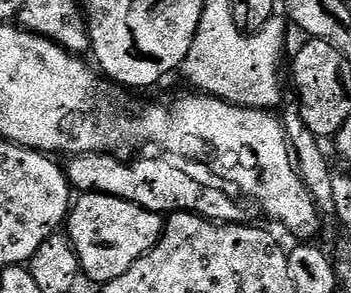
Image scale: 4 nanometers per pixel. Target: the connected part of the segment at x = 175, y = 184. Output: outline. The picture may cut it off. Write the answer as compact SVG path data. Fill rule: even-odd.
M105 155L74 156L68 161L69 183L78 193L102 192L162 214L193 212L205 220L216 220L219 224L239 224L246 219L244 210L227 193L217 188L204 188L199 181L192 180L179 165L172 164L177 163L172 159L137 160L129 165Z

